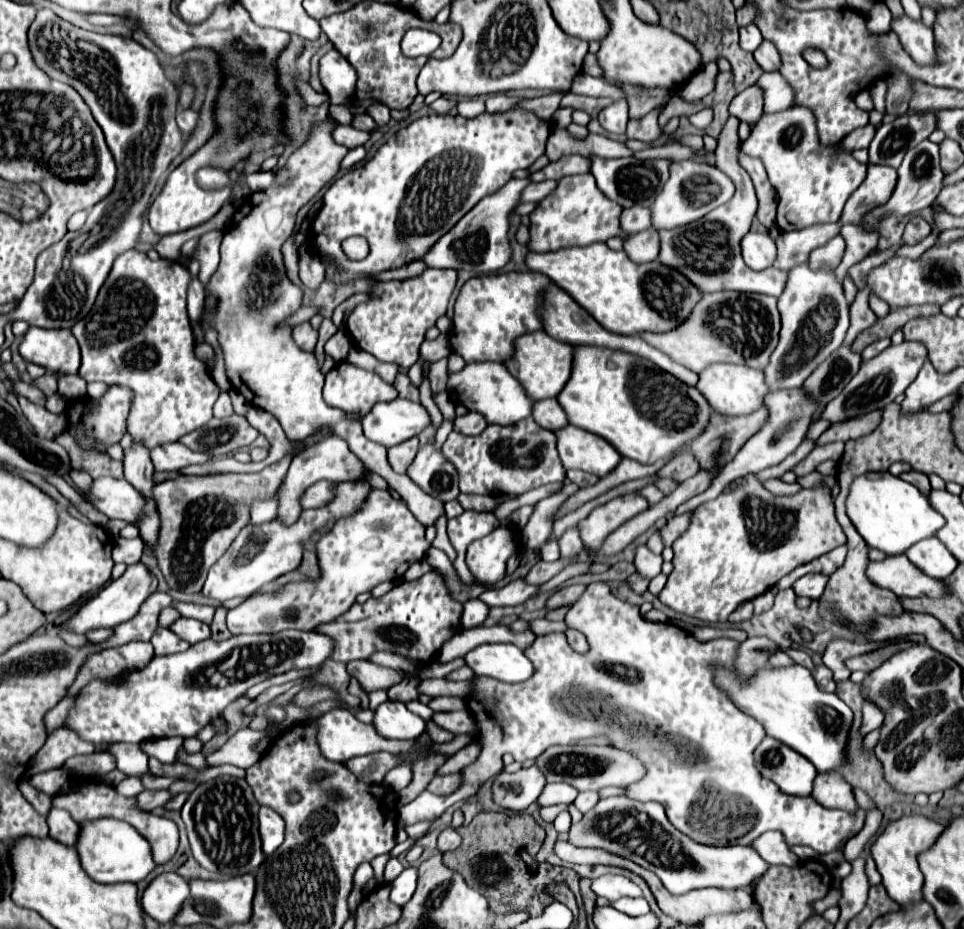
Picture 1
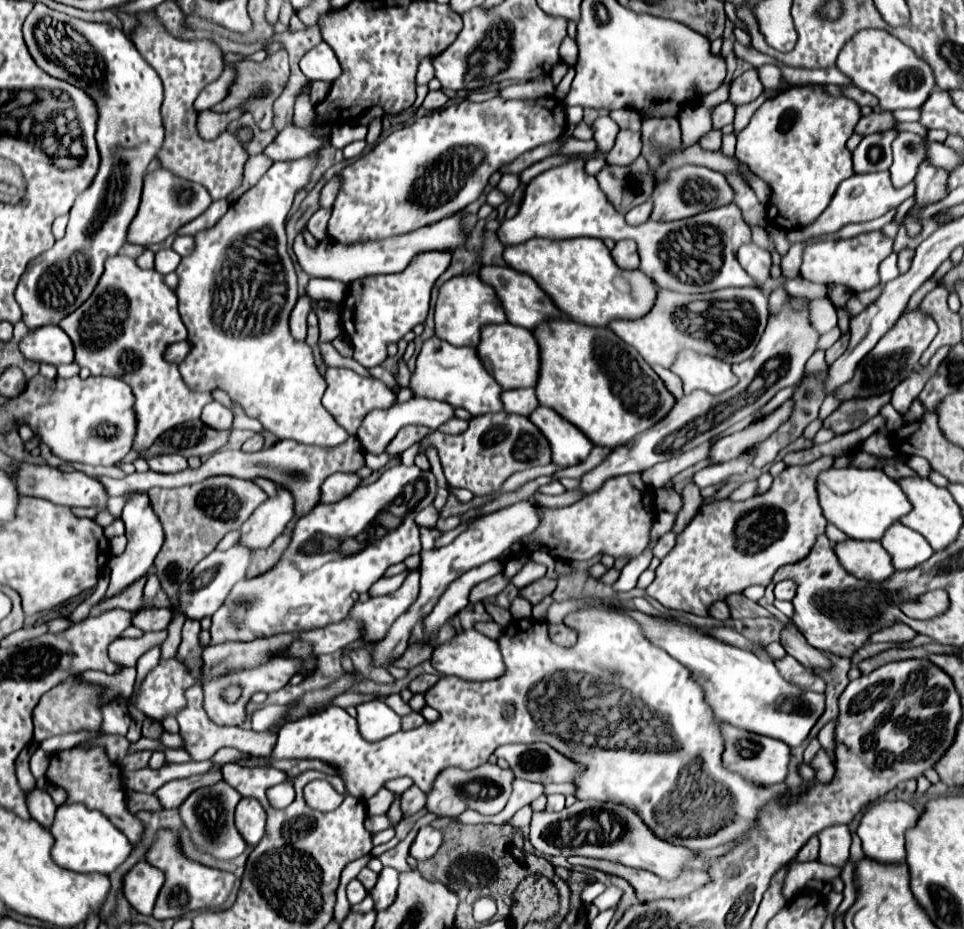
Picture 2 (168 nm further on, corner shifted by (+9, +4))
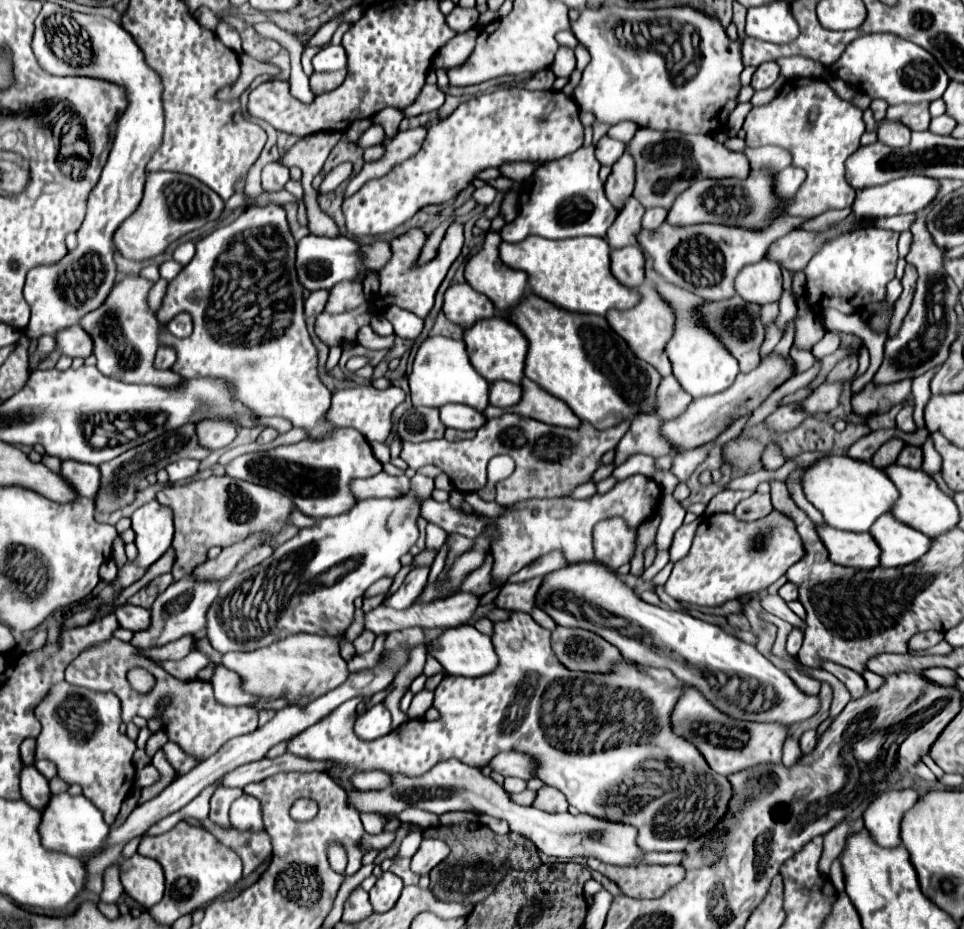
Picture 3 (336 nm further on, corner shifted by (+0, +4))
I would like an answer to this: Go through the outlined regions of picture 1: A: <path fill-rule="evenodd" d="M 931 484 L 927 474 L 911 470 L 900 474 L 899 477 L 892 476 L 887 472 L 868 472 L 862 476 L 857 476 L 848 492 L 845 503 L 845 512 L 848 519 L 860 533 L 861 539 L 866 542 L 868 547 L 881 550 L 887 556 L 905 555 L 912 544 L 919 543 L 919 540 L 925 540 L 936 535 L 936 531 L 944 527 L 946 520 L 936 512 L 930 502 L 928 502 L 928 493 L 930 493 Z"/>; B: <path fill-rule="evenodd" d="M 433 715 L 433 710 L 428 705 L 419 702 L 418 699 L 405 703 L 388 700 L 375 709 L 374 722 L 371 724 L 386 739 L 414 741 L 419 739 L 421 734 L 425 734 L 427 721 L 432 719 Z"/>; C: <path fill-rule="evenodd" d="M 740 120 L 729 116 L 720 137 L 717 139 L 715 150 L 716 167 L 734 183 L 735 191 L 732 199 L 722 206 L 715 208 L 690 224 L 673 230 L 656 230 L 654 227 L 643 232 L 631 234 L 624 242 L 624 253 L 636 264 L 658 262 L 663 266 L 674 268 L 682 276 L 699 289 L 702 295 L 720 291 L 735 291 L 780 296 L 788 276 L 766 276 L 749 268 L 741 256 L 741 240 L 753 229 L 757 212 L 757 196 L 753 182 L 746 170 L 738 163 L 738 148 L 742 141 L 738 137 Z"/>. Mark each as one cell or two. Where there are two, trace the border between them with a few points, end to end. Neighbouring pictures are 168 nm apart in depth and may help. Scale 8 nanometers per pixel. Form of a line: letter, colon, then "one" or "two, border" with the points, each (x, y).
A: two, border (899, 477), (911, 483), (926, 497)
B: two, border (405, 703), (411, 711), (426, 721)
C: two, border (657, 230), (659, 238), (657, 258)

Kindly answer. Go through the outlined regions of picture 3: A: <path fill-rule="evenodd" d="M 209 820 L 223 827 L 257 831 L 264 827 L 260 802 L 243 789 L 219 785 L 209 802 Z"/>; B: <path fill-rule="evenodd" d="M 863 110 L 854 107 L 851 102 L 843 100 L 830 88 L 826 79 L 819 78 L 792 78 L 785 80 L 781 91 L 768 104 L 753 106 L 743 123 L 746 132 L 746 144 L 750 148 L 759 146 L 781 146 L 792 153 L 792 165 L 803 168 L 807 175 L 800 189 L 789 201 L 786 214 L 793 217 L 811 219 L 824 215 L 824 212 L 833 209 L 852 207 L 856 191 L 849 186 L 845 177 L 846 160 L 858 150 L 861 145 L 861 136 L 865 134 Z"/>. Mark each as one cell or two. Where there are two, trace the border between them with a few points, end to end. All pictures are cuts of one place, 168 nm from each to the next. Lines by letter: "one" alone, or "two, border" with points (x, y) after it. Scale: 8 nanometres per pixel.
A: two, border (243, 793), (229, 805), (228, 818), (231, 825)
B: one

